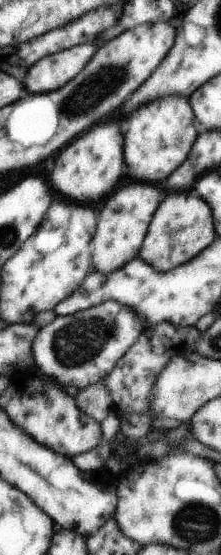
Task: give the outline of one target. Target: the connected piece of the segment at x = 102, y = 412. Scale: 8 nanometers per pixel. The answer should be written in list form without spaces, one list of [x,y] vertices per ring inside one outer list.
[[[102,381],[80,388],[74,396],[74,400],[80,412],[84,412],[86,416],[99,423],[106,418],[113,407],[113,401]]]

